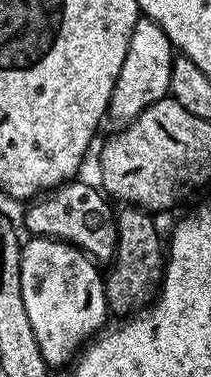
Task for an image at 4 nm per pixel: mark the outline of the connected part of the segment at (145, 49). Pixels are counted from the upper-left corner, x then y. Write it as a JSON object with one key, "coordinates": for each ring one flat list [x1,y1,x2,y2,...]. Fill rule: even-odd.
{"coordinates":[[141,18,136,21,134,34,130,34,130,50,126,50,126,62,122,62,122,70,118,70,116,85,108,103,107,115,123,126,133,120,146,106,165,99,171,86,171,68,174,49,170,38,153,20]]}

